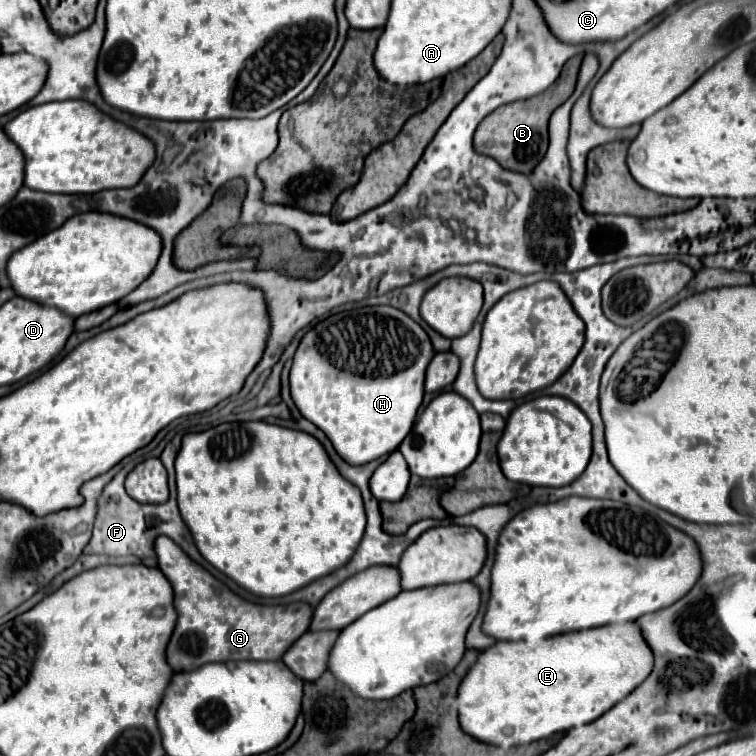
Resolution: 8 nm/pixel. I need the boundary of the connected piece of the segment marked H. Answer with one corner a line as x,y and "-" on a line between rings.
364,306
364,308
352,308
352,310
346,310
346,312
338,312
338,314
328,316
326,320
318,322
300,340
300,346
298,346
296,354
294,354
294,364
292,364
292,370
290,370
292,400
298,406
298,410
302,412
302,416
306,420
310,420
312,424
316,424
330,438
332,446
336,448
336,452
344,460
348,460
350,464
366,464
366,462
372,462
372,460
376,460
380,456
386,456
386,454
394,452
400,446
402,438
410,432
410,428
414,424
414,418
416,418
416,412
418,412
418,408
422,404
424,374
426,374
426,366
432,360
432,356
434,356
434,348
430,344
428,334
424,332
424,328
418,322
414,322
408,314
398,310
398,308
392,308
392,306

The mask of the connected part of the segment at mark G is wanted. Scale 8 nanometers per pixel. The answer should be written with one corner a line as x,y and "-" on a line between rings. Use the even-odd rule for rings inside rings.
168,536
156,540
158,568
174,586
178,624
168,644
168,664
174,672
196,670
208,662
228,660
280,660
284,652
308,630
314,608
306,602
286,606
260,606
236,596
206,568
196,564

